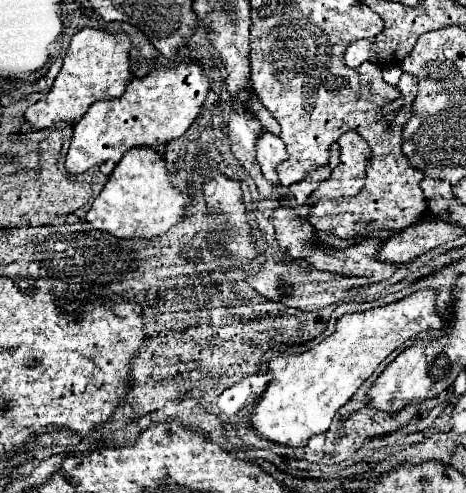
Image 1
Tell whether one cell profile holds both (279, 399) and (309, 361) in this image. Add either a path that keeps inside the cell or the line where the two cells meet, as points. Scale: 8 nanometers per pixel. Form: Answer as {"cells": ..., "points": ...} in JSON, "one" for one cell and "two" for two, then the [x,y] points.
{"cells":"one","points":[[300,383]]}

